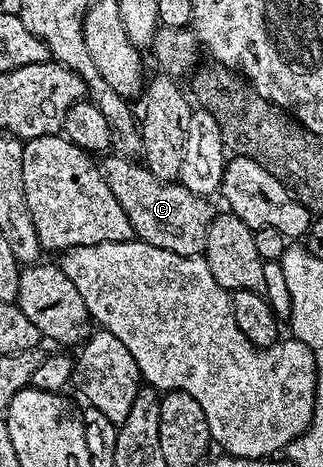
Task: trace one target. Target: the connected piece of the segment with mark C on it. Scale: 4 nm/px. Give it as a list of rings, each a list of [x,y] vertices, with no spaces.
[[[119,154],[105,155],[102,171],[110,190],[114,190],[114,198],[118,198],[118,206],[122,206],[122,210],[126,210],[126,218],[130,218],[135,239],[144,240],[150,246],[158,246],[162,250],[170,250],[183,256],[199,256],[203,253],[214,215],[213,201],[209,197],[194,194],[179,182],[164,183],[152,176],[143,163],[133,162],[129,157]]]

